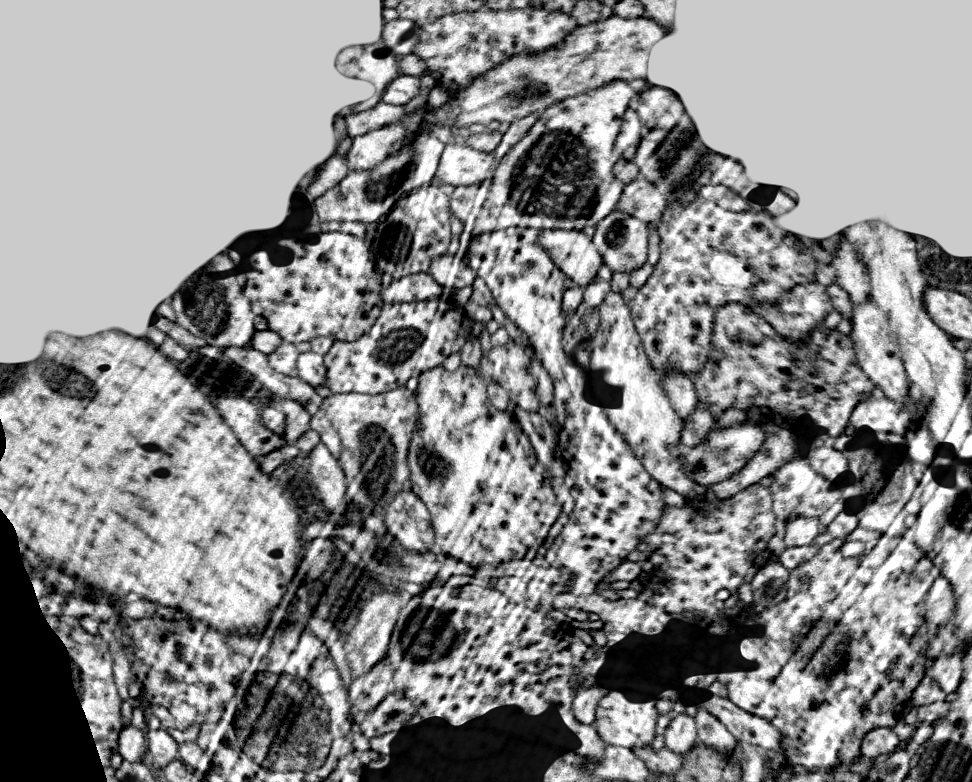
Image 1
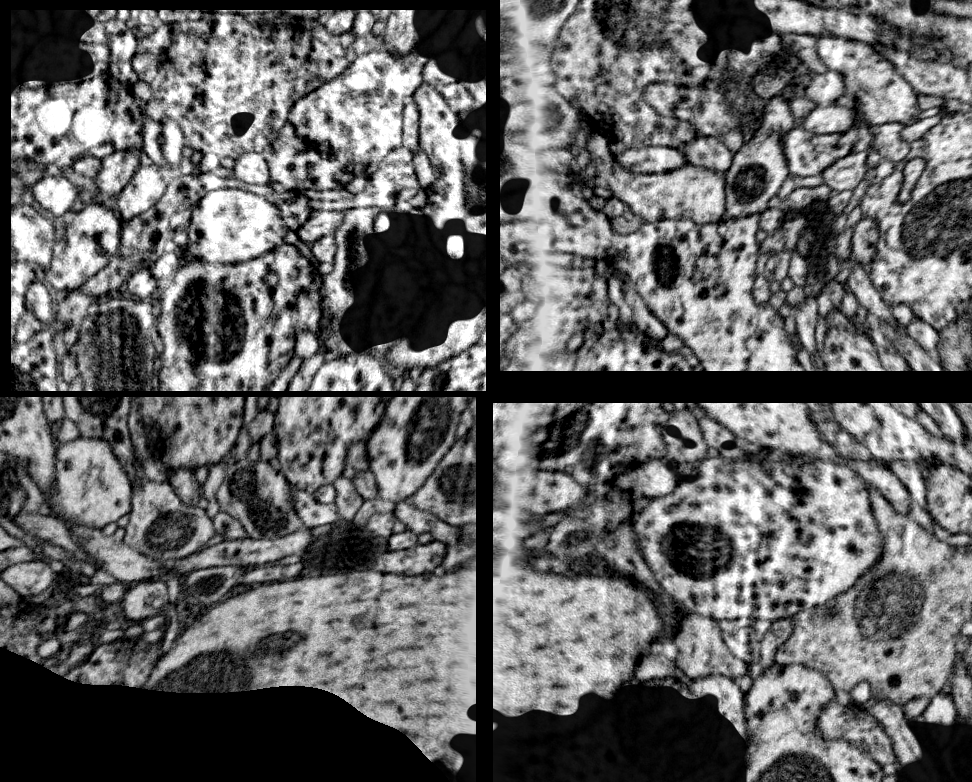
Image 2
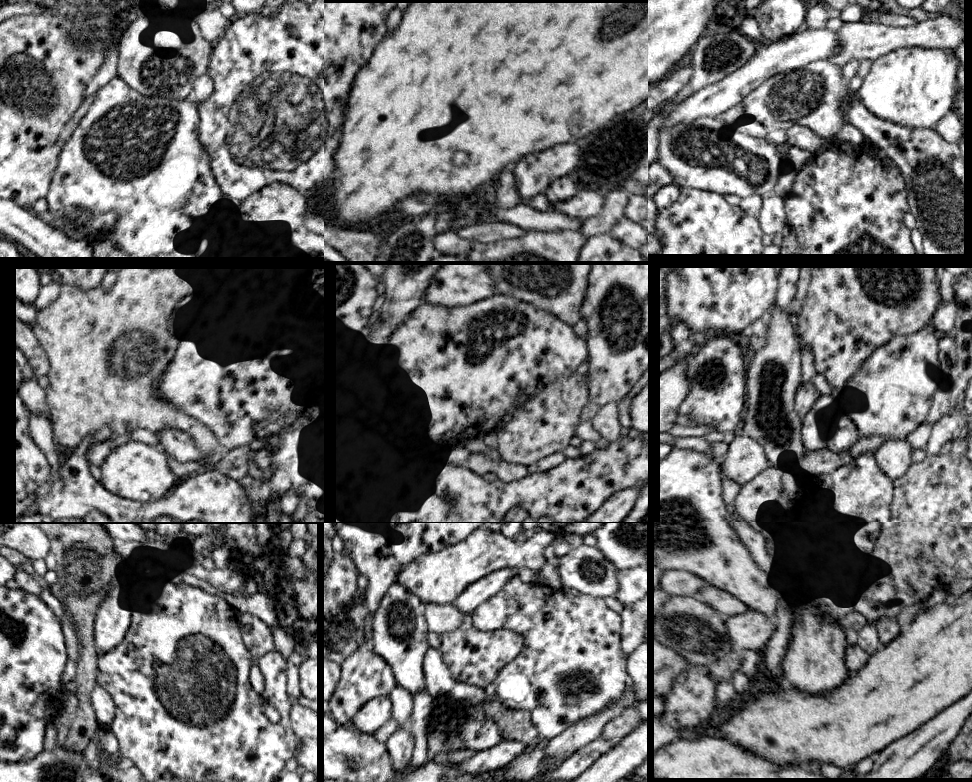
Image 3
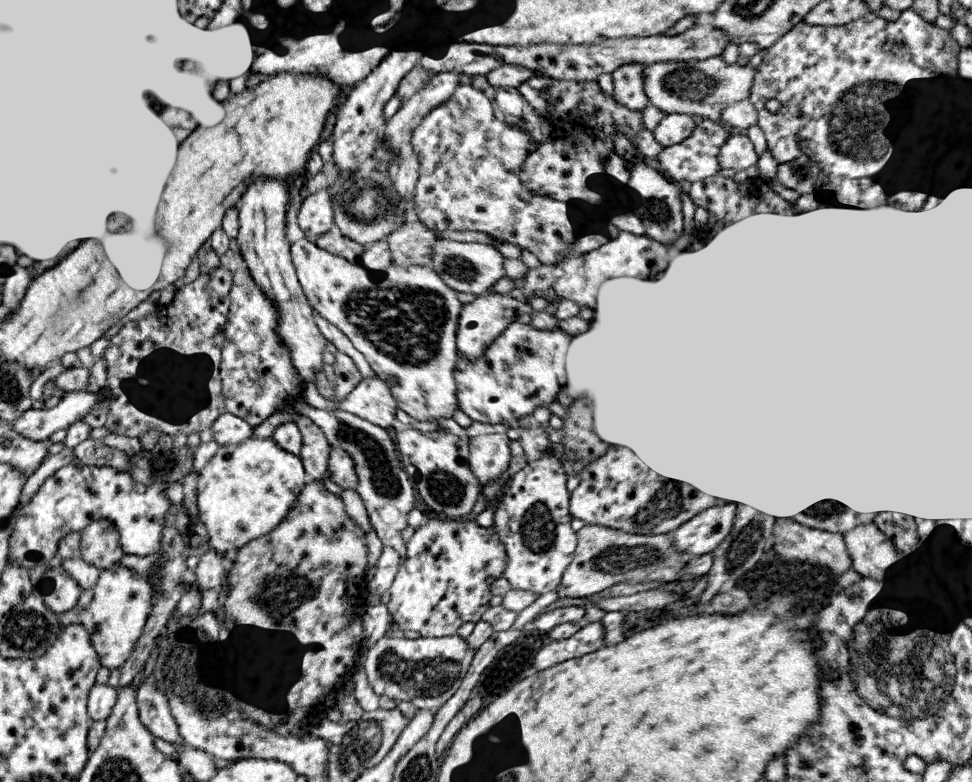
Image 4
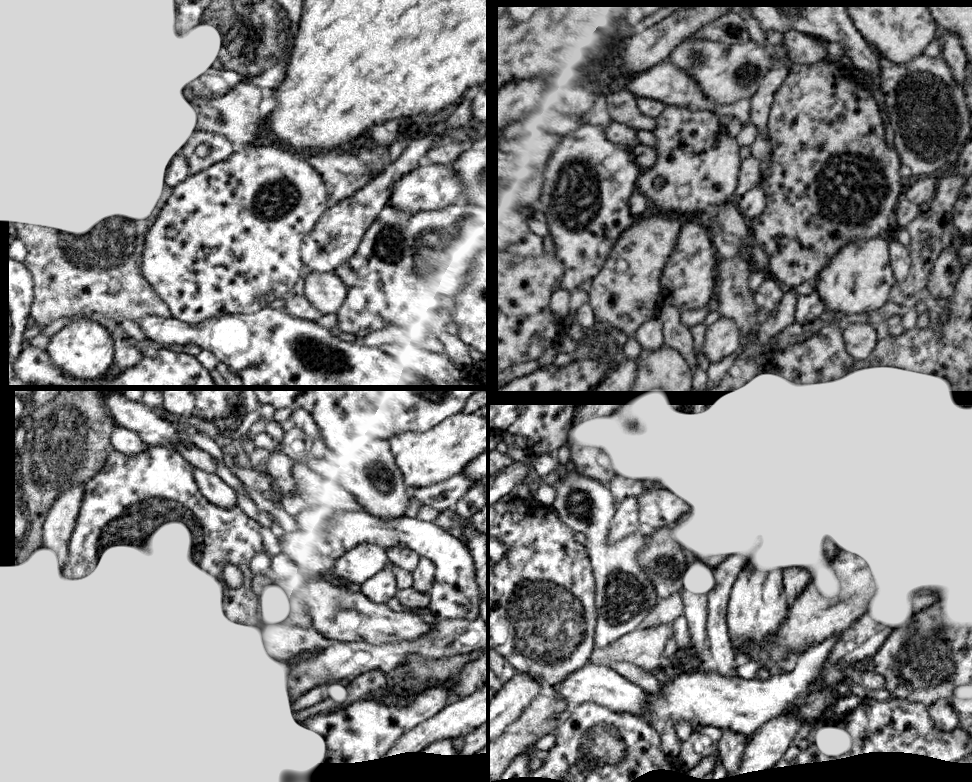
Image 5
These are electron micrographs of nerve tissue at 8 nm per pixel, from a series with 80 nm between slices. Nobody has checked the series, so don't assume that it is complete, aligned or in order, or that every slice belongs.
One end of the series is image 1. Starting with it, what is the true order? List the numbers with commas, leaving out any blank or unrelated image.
1, 4, 3, 2, 5

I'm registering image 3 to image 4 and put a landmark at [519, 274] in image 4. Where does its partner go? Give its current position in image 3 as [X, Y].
[541, 559]

